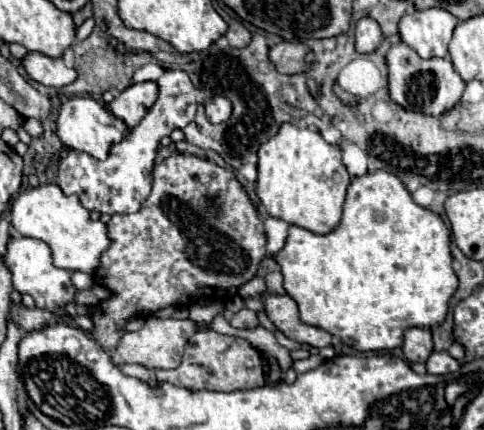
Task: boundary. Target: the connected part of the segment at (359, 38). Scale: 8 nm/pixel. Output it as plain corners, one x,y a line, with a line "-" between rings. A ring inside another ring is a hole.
360,18
360,20
356,22
354,34
356,34
356,50
358,50
360,54
370,54
370,52
374,52
374,50
380,46
382,38
384,38
382,32
380,32
378,22
372,20
372,18

